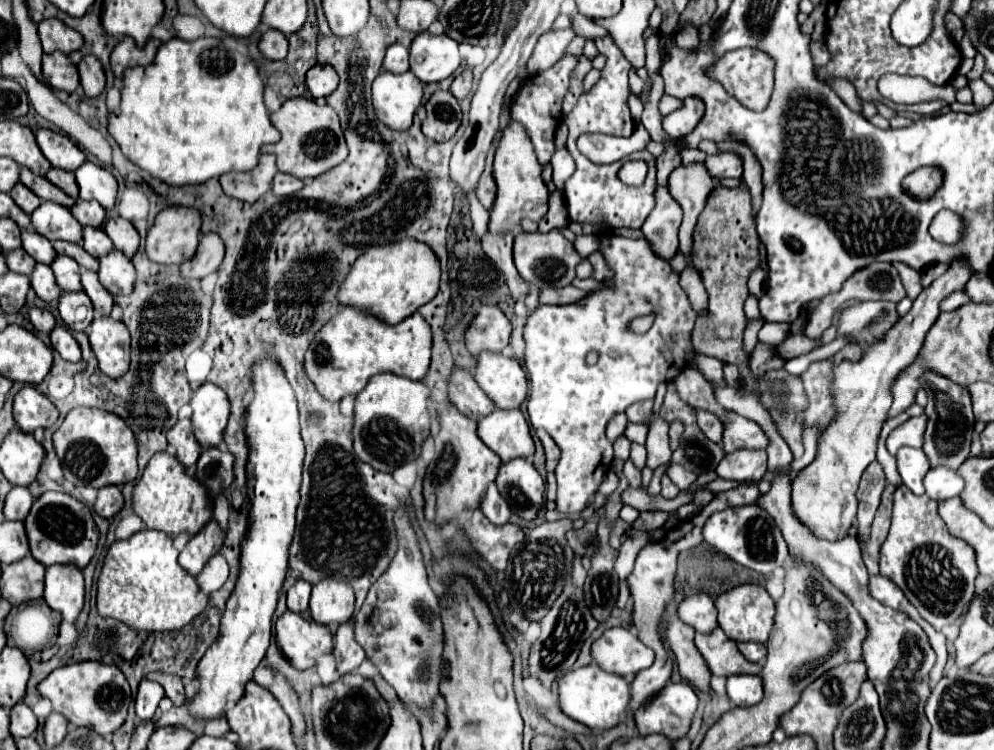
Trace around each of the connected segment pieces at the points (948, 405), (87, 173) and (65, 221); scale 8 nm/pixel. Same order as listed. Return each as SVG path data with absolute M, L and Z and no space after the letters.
M926 370L924 376L920 378L922 388L928 394L928 428L924 432L924 444L922 450L930 460L930 466L946 466L956 470L970 454L970 442L972 442L972 432L974 432L974 414L972 414L972 404L970 404L970 392L964 386L954 384L952 380Z
M84 162L74 174L76 174L76 182L80 186L82 200L98 200L102 204L102 208L106 208L106 210L114 208L118 182L106 168L96 166L92 162Z
M42 202L32 214L32 226L50 242L82 242L82 226L78 224L78 220L74 220L72 212L68 208L62 208L60 204Z

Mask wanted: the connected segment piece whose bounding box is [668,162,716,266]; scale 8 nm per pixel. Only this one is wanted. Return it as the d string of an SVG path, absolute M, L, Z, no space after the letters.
M692 162L692 164L680 164L670 176L668 176L668 188L670 194L678 200L678 204L684 210L684 220L680 226L680 252L688 256L688 266L692 266L692 232L698 220L698 214L702 212L708 194L714 188L714 178L706 170L704 162Z

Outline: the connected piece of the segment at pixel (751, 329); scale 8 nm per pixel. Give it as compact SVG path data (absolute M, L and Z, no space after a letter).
M755 319L748 322L745 328L743 336L744 350L746 350L749 356L752 353L752 350L754 350L754 346L758 341L757 335L763 324L764 324L763 319Z

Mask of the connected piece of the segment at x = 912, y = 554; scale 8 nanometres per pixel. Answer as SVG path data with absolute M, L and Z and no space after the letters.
M906 486L896 490L892 528L882 544L880 574L904 592L924 620L936 630L942 630L960 618L974 596L976 556L964 540L946 532L946 526L942 526L942 520L936 514L936 502L926 494L916 496Z

